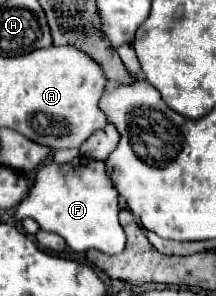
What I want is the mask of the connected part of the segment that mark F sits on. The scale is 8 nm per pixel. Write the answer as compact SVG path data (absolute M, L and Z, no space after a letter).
M76 158L68 164L44 164L36 172L28 196L20 202L16 218L34 218L42 230L60 234L74 252L94 248L106 254L120 254L126 246L126 236L118 222L118 208L118 192L114 192L104 162Z

